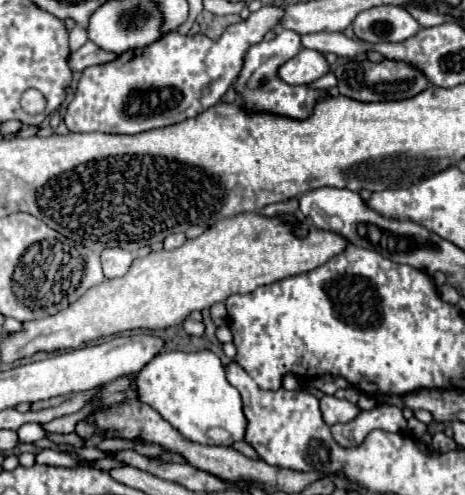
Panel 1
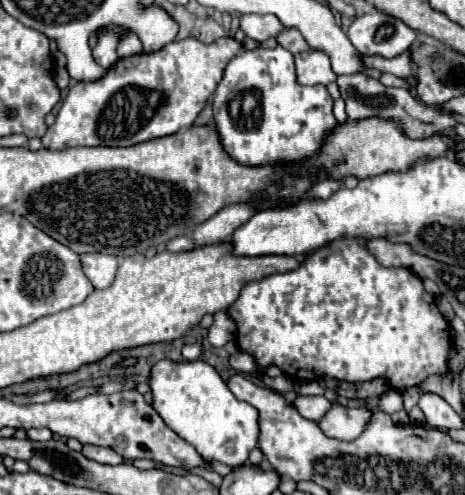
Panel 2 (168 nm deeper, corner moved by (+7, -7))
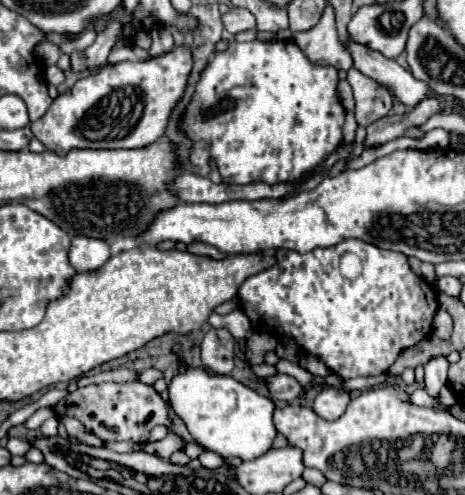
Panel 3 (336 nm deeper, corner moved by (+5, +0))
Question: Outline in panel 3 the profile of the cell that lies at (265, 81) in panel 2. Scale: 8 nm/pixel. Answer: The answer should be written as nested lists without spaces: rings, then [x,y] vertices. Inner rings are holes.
[[[230,42],[226,52],[214,54],[196,86],[194,100],[182,118],[184,132],[194,140],[190,156],[194,174],[208,176],[208,158],[214,158],[222,180],[228,184],[248,184],[262,180],[268,184],[294,182],[310,174],[322,158],[342,142],[346,110],[338,98],[338,70],[312,64],[294,42]]]

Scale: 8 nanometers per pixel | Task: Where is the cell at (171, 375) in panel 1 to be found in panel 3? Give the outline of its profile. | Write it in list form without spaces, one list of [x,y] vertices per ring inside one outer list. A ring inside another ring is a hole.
[[[186,368],[170,380],[168,402],[176,416],[186,424],[192,438],[202,448],[216,452],[226,460],[254,460],[268,452],[276,438],[276,428],[272,424],[274,402],[232,376],[220,376],[206,368]]]

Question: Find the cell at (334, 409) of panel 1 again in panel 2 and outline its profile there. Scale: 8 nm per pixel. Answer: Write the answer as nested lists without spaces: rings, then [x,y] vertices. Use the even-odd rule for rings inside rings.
[[[296,395],[294,403],[296,411],[312,421],[320,421],[324,411],[328,411],[328,407],[332,407],[332,403],[326,397],[306,397],[306,395]]]

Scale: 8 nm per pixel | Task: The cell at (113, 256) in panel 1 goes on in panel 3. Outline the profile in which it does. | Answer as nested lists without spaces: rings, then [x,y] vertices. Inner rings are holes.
[[[76,236],[70,246],[70,264],[76,272],[98,272],[110,258],[110,248],[104,240]]]

